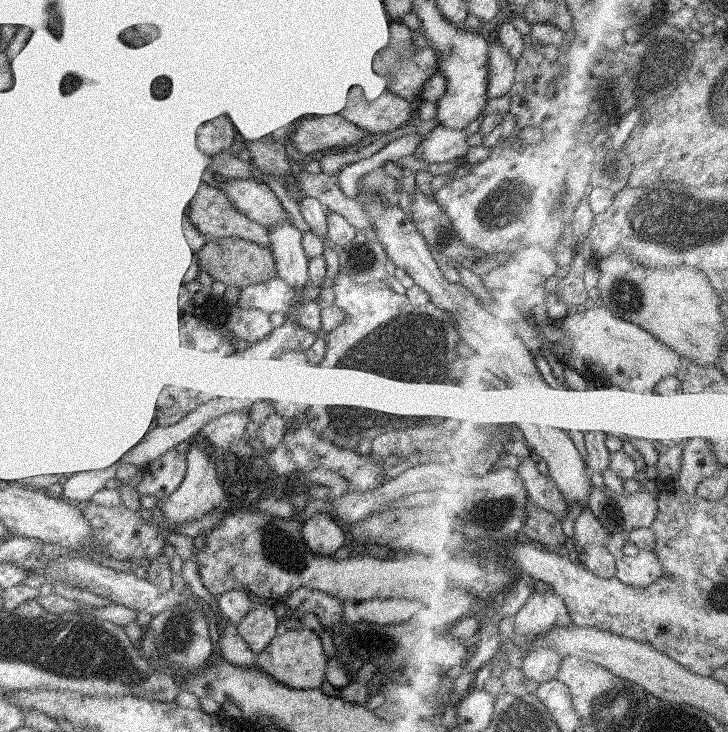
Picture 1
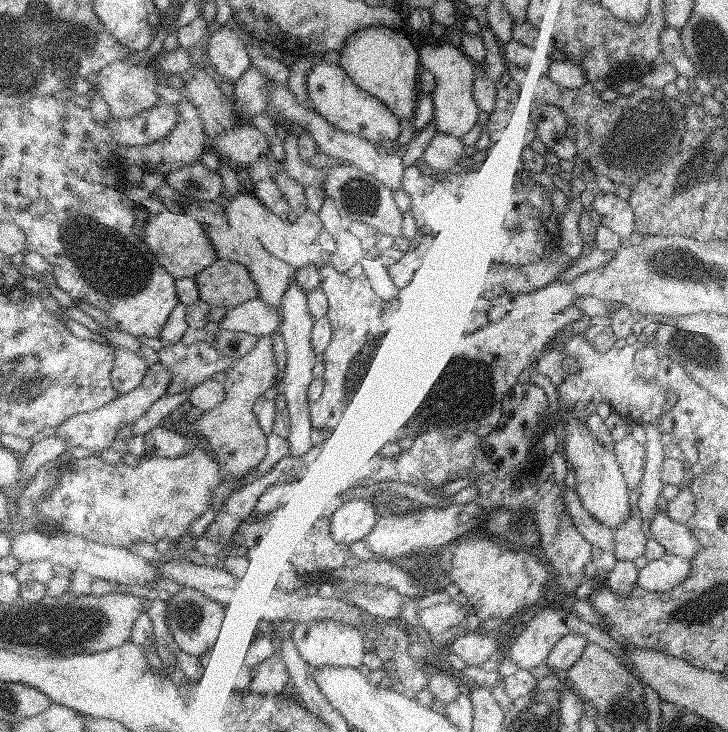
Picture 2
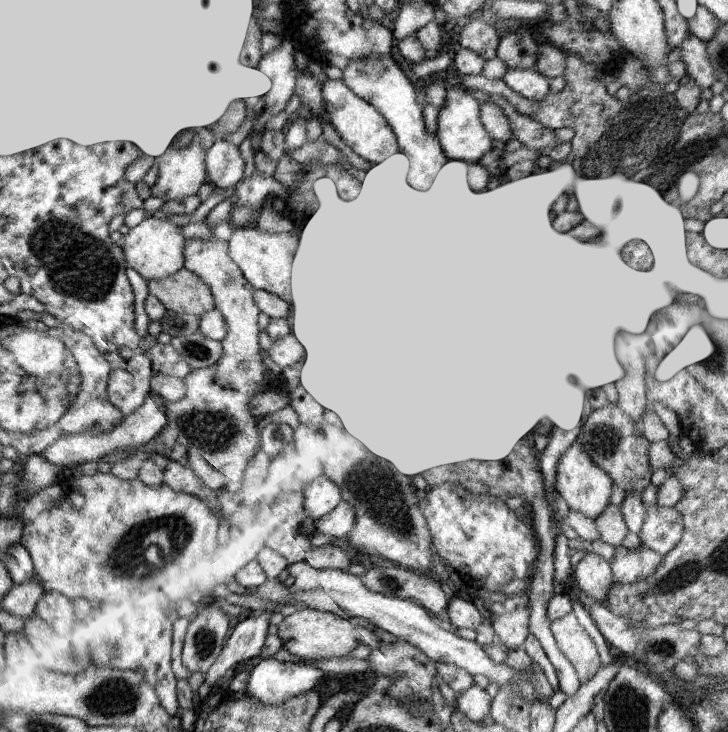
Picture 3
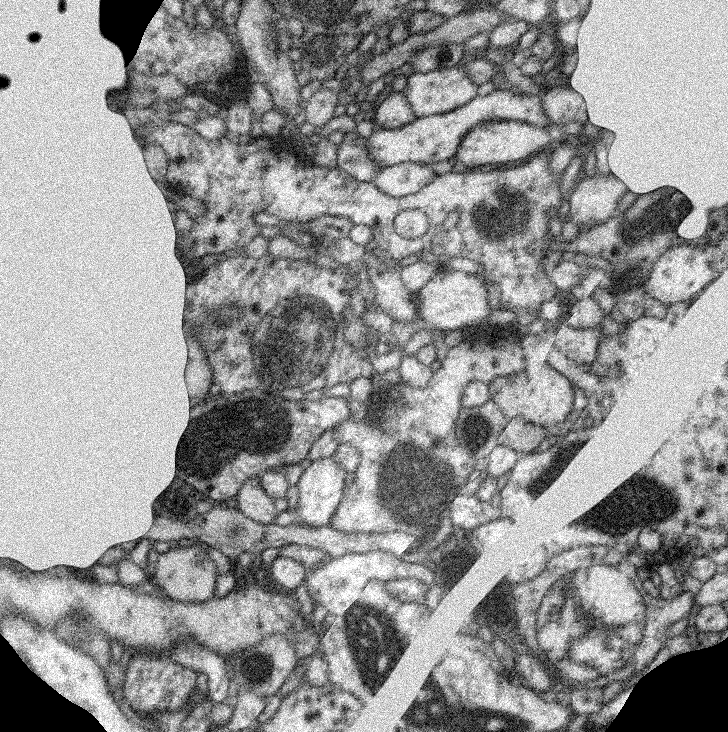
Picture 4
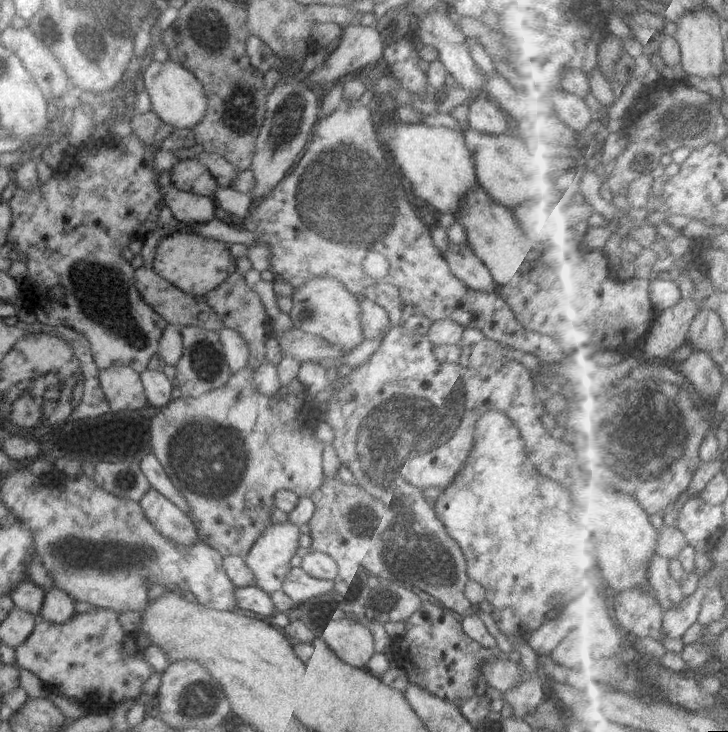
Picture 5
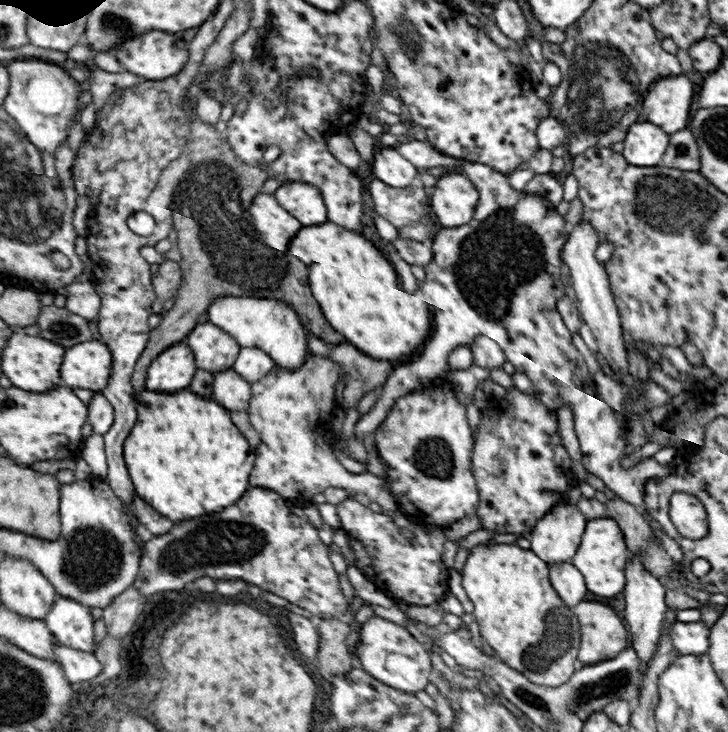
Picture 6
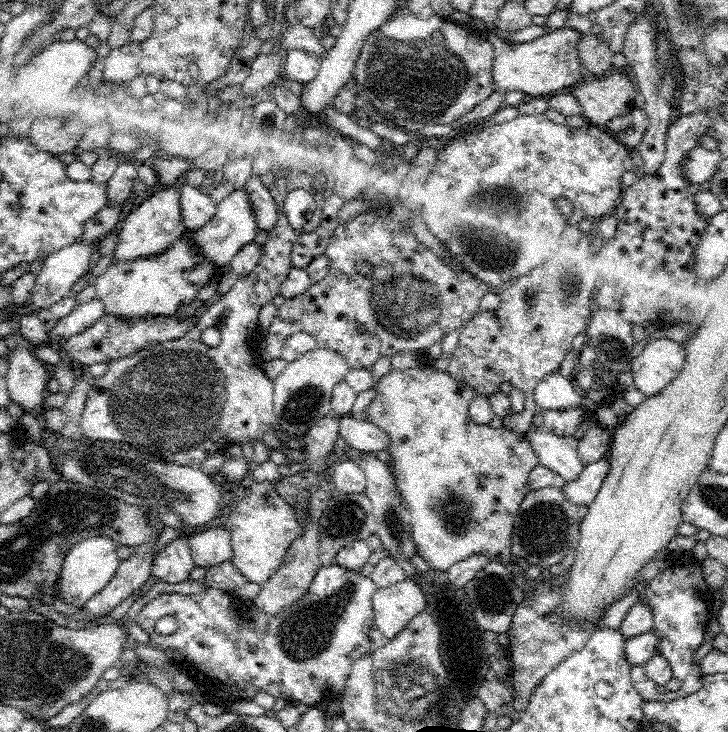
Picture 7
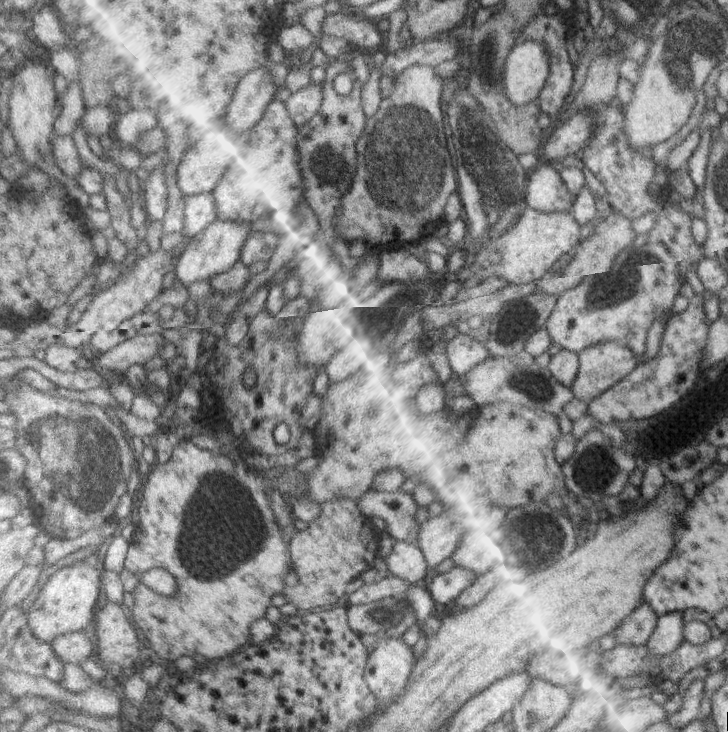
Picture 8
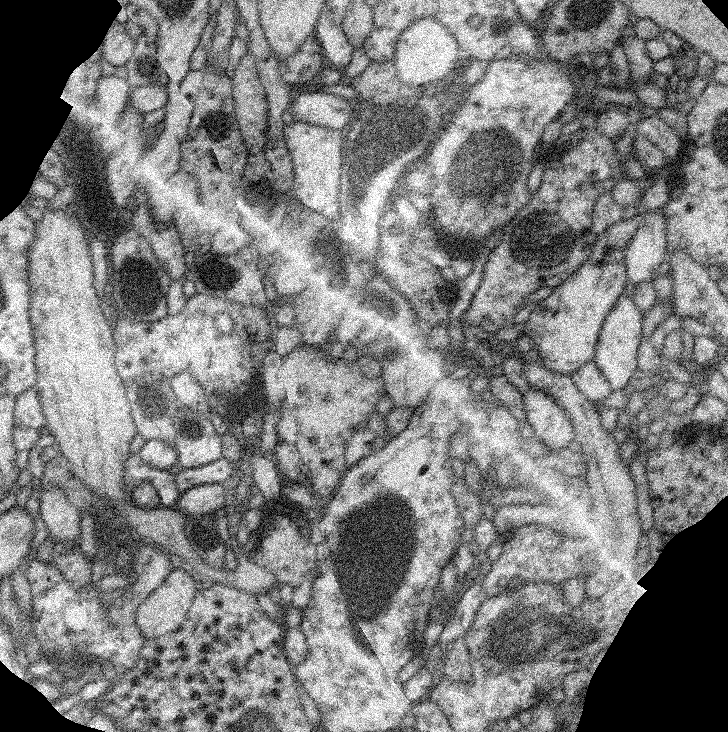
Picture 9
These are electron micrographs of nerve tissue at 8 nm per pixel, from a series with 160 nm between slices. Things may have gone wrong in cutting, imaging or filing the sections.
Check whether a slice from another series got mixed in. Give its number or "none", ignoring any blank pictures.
6

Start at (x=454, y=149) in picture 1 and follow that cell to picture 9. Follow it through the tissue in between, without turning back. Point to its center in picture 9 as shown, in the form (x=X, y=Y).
(x=589, y=380)

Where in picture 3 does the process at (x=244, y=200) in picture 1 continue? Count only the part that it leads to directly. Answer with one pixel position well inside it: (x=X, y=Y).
(x=279, y=263)

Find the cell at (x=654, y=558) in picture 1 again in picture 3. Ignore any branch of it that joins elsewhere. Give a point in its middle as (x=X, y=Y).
(x=629, y=566)

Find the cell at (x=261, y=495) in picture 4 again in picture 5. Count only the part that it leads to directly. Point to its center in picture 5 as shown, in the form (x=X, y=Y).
(x=299, y=586)

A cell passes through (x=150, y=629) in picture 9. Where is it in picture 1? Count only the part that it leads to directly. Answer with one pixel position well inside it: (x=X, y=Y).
(x=296, y=658)

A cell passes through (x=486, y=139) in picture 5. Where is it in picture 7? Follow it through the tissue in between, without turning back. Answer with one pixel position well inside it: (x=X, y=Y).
(x=147, y=230)

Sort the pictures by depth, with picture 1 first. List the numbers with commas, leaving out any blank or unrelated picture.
1, 2, 3, 4, 5, 7, 8, 9

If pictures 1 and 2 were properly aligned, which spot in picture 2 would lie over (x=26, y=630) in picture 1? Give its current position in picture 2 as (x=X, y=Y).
(x=33, y=610)

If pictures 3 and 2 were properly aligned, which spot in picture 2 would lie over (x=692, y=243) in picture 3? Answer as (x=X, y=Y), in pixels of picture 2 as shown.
(x=723, y=265)

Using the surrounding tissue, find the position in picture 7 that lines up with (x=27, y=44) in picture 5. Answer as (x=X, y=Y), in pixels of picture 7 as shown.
(x=59, y=728)

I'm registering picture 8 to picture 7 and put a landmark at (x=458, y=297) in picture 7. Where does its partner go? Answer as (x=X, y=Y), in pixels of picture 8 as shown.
(x=279, y=486)

